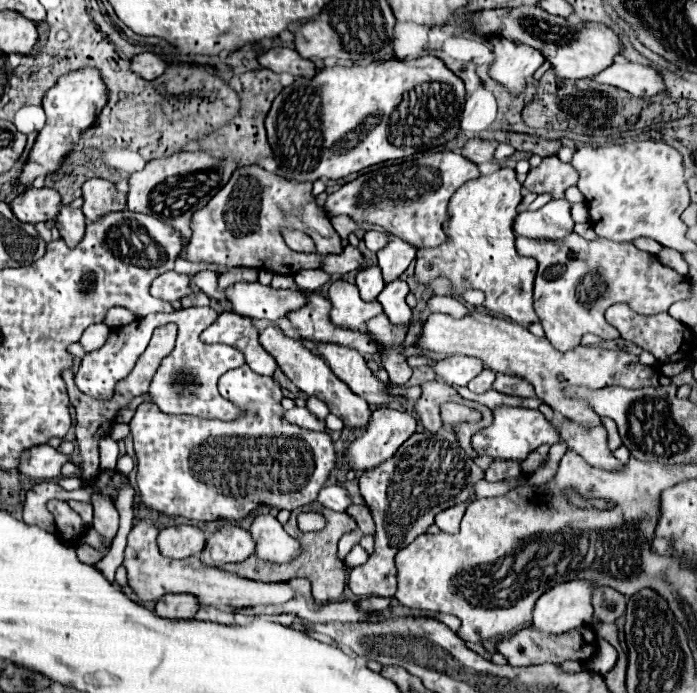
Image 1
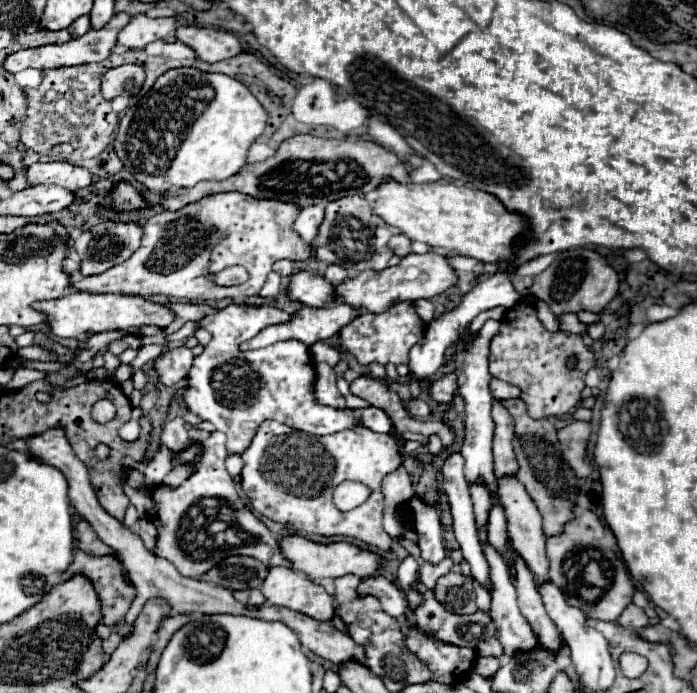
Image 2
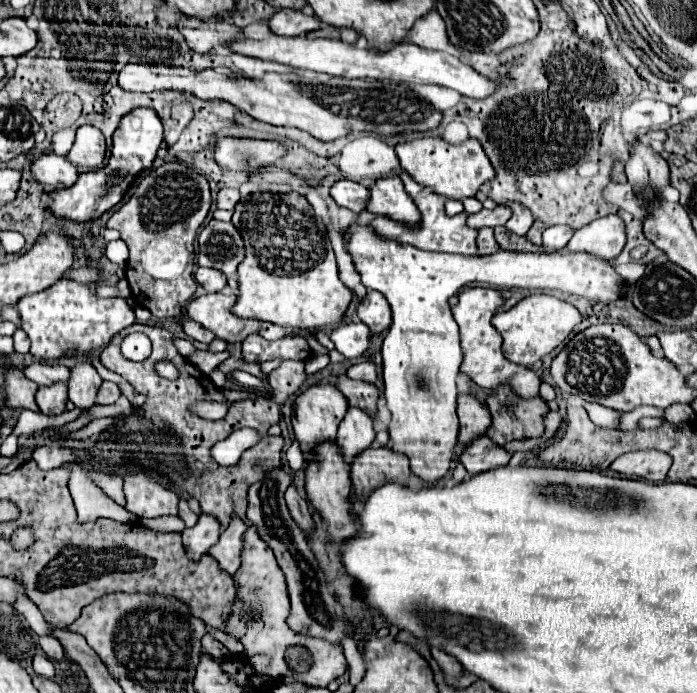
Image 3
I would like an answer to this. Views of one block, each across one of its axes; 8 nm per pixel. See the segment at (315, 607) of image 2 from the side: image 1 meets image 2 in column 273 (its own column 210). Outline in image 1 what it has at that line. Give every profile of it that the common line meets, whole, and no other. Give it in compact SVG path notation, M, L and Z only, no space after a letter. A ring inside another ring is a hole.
M140 520L130 536L124 552L124 566L128 570L128 584L140 596L142 602L158 600L164 594L194 594L202 604L210 604L214 608L244 608L244 606L260 606L260 604L282 604L292 598L292 590L286 582L280 584L264 584L240 578L236 574L226 574L218 568L206 568L198 558L172 560L164 558L156 546L156 524L152 520Z

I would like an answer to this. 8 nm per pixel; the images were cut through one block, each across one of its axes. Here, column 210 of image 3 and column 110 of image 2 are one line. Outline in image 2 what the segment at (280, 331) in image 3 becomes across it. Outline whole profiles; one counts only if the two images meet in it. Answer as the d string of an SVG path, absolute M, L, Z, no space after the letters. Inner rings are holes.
M72 292L56 302L36 302L36 310L48 314L48 326L58 338L78 338L80 334L98 334L98 332L124 332L138 326L160 326L166 328L174 320L174 312L160 302L148 302L140 296L126 294L88 294Z

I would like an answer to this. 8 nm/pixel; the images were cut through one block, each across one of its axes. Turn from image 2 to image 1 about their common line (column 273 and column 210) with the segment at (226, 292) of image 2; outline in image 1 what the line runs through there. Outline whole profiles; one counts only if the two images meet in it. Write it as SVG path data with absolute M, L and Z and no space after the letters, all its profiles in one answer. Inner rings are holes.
M256 164L236 168L230 182L202 210L194 212L190 228L192 238L186 246L186 260L198 264L216 264L220 268L244 266L294 276L302 270L320 268L324 254L342 252L342 238L312 196L312 182L284 180ZM280 228L306 232L314 240L316 252L304 254L286 248Z

